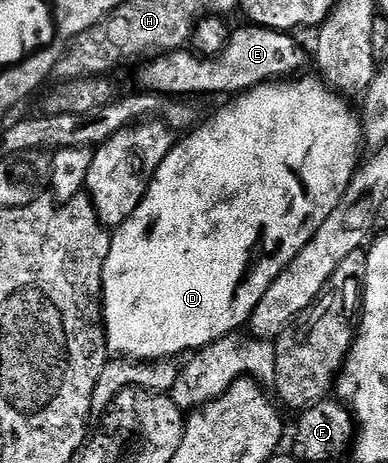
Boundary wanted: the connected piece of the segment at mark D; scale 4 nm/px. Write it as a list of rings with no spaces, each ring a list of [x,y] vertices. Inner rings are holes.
[[[311,74],[299,75],[297,78],[283,78],[280,80],[268,80],[264,84],[258,84],[254,88],[247,89],[246,92],[239,92],[233,97],[231,104],[226,104],[219,110],[215,116],[210,116],[202,125],[191,127],[185,133],[186,137],[179,139],[174,145],[174,149],[166,155],[164,162],[160,162],[160,166],[156,170],[156,174],[150,179],[148,190],[144,194],[144,198],[140,202],[140,206],[136,206],[136,210],[131,214],[124,223],[113,233],[110,241],[110,249],[108,250],[108,262],[104,262],[104,278],[102,279],[102,303],[104,305],[104,323],[106,326],[106,347],[115,357],[125,358],[133,362],[153,362],[165,361],[167,358],[178,358],[181,352],[185,354],[193,353],[199,348],[206,348],[210,344],[223,339],[231,334],[239,331],[238,327],[245,325],[256,310],[257,303],[263,298],[265,291],[275,282],[282,271],[284,271],[292,262],[292,258],[296,258],[296,254],[300,254],[300,250],[304,250],[304,246],[316,234],[316,230],[324,222],[324,218],[328,218],[328,214],[332,214],[332,210],[336,210],[336,206],[340,202],[340,198],[346,192],[350,179],[354,177],[354,173],[360,167],[360,156],[358,160],[358,151],[364,148],[364,137],[362,134],[362,122],[357,111],[350,109],[350,104],[345,95],[339,94],[330,87],[329,84],[323,82],[317,75]]]

